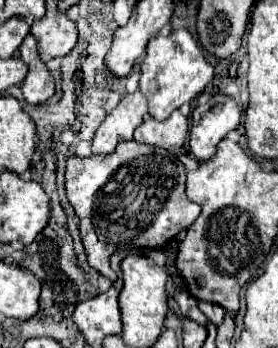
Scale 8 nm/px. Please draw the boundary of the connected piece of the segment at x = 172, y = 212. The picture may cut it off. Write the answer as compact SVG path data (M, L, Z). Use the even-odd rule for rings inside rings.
M124 141L116 147L114 153L108 155L90 155L86 159L70 157L66 165L66 197L74 207L74 213L80 217L78 229L88 265L114 283L116 273L110 267L110 257L112 253L120 251L120 247L130 245L138 249L160 249L180 231L188 229L198 219L200 207L186 197L184 183L186 169L176 155L160 147L140 145L136 141Z

